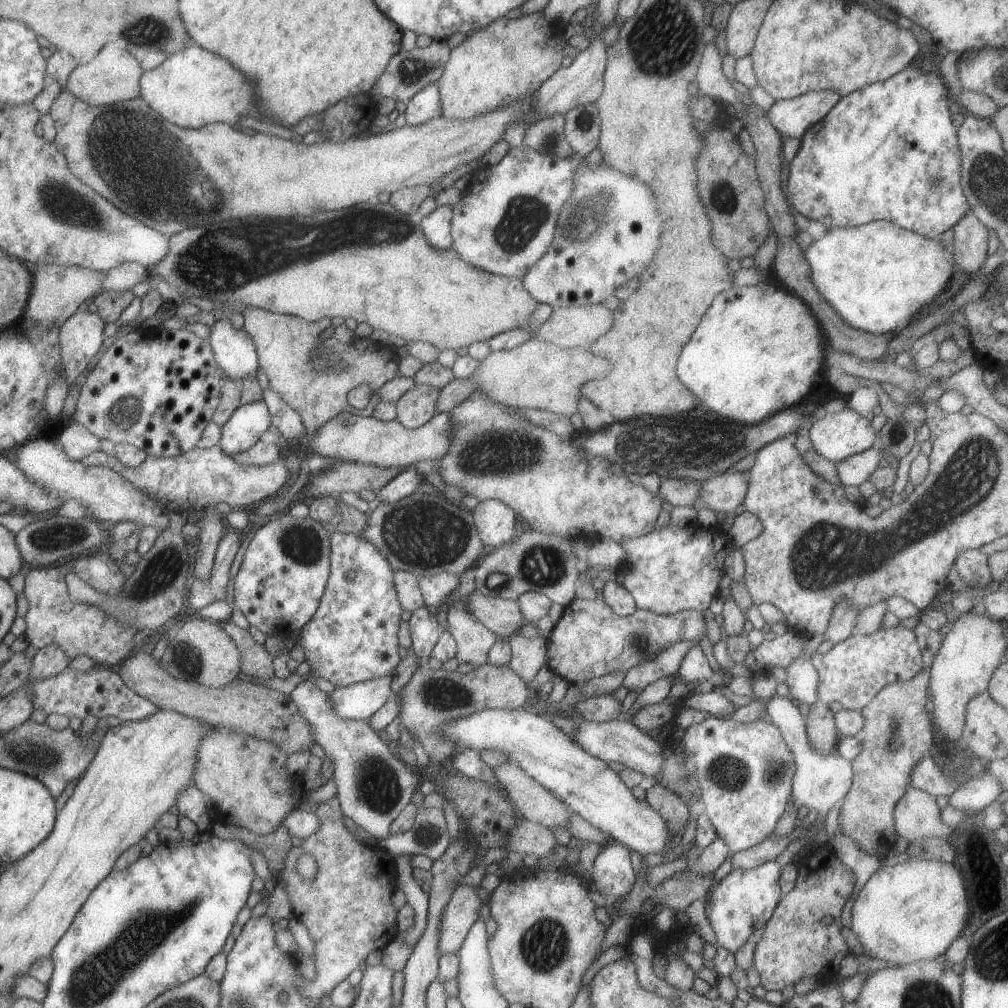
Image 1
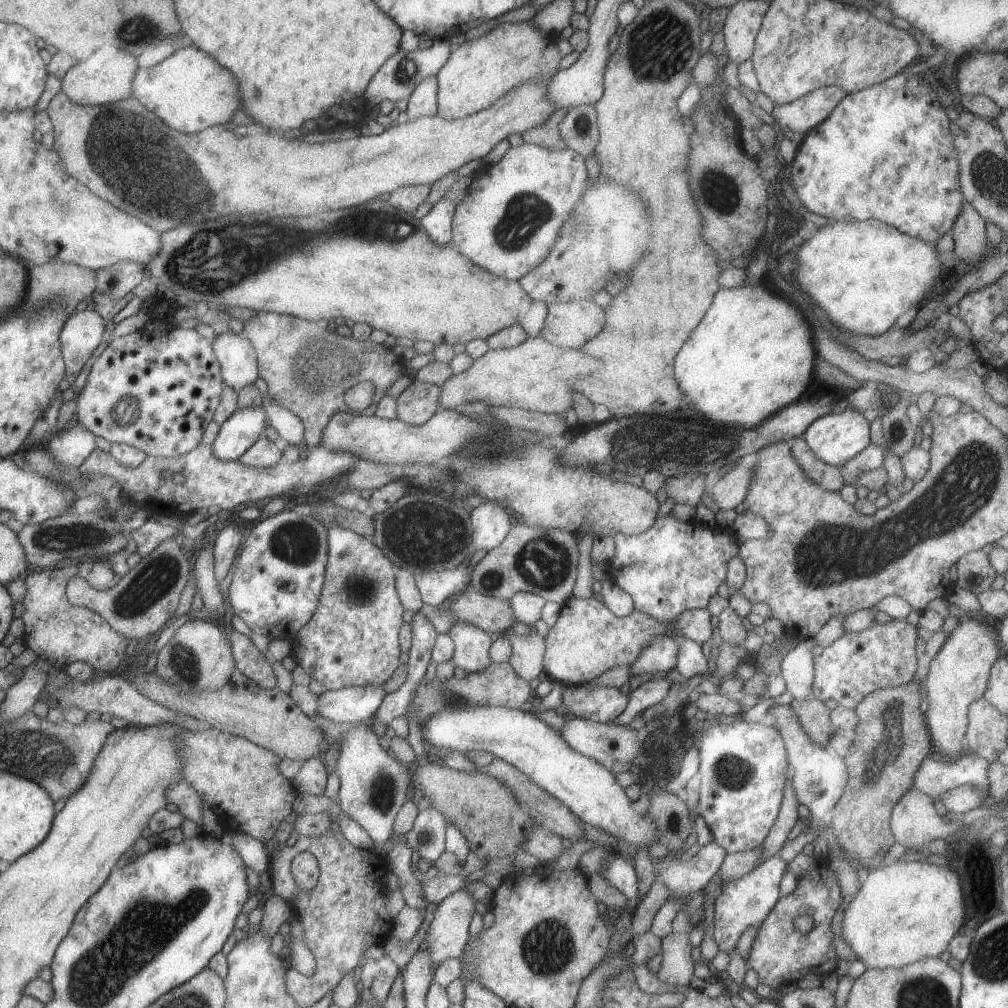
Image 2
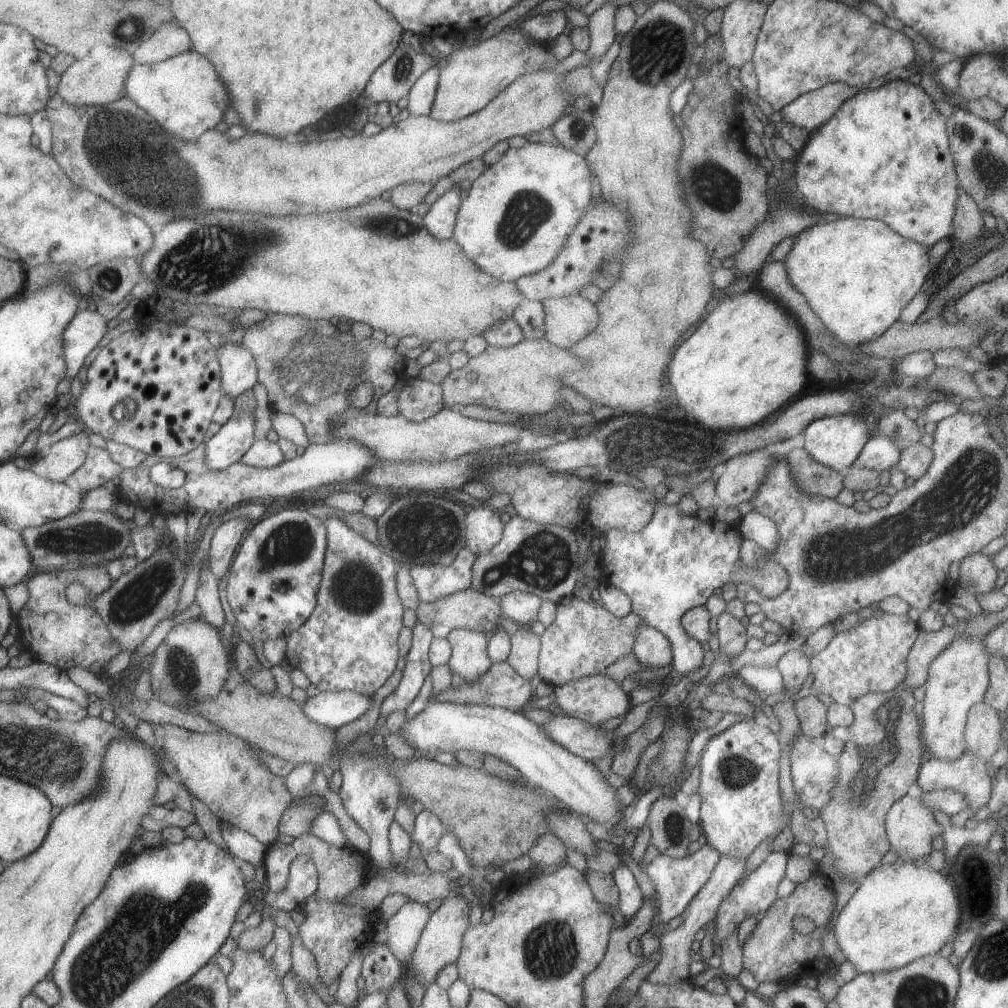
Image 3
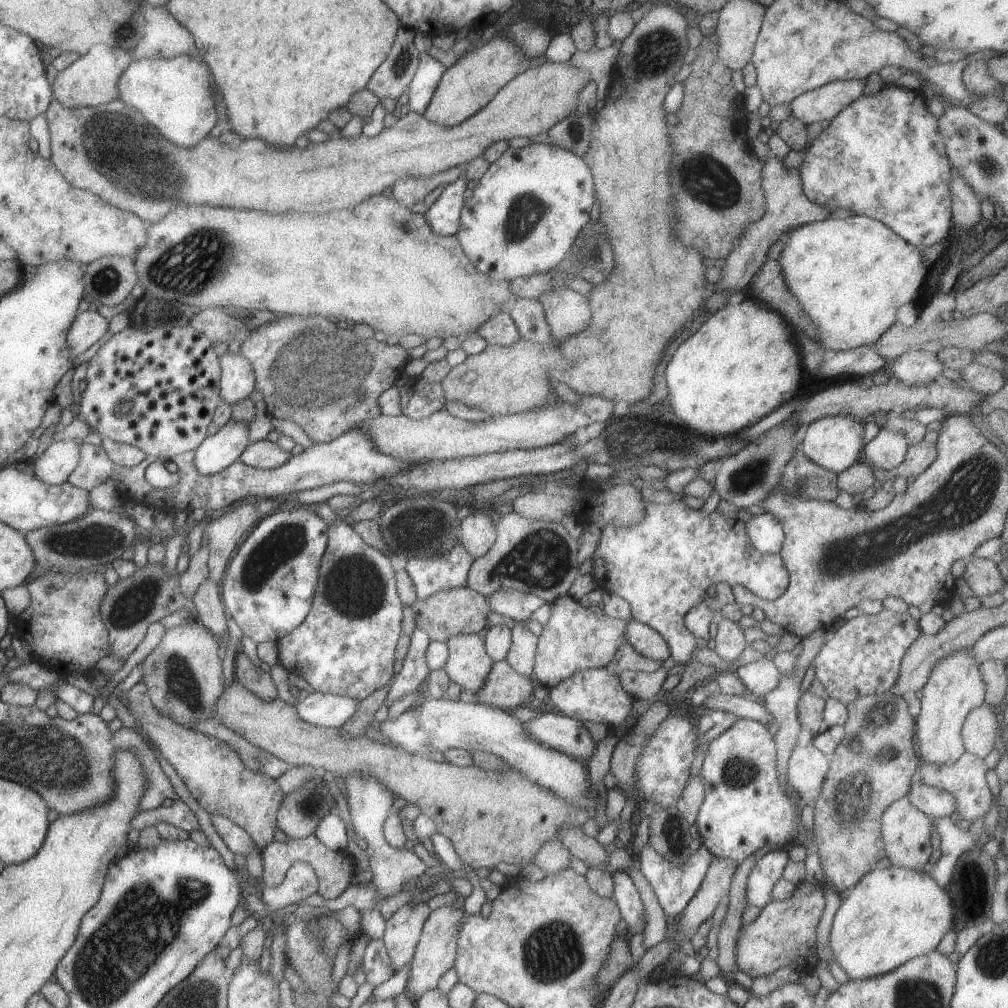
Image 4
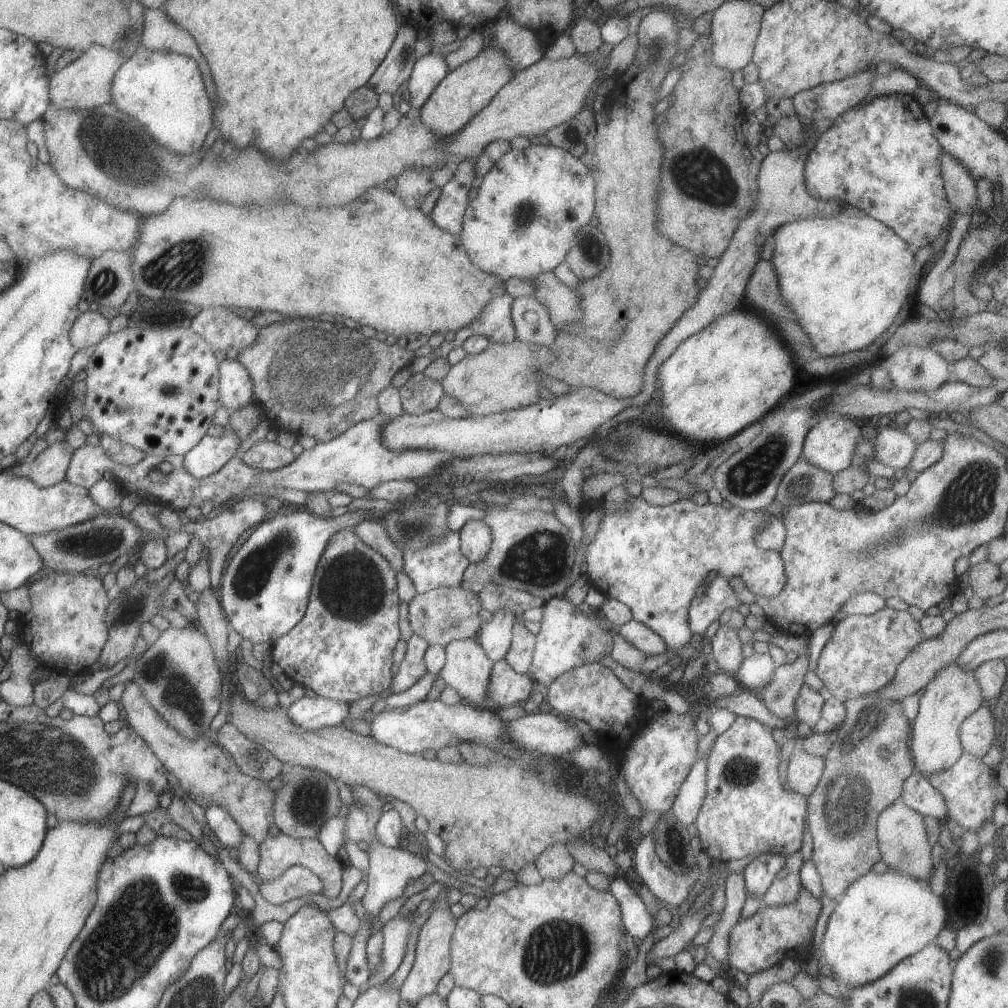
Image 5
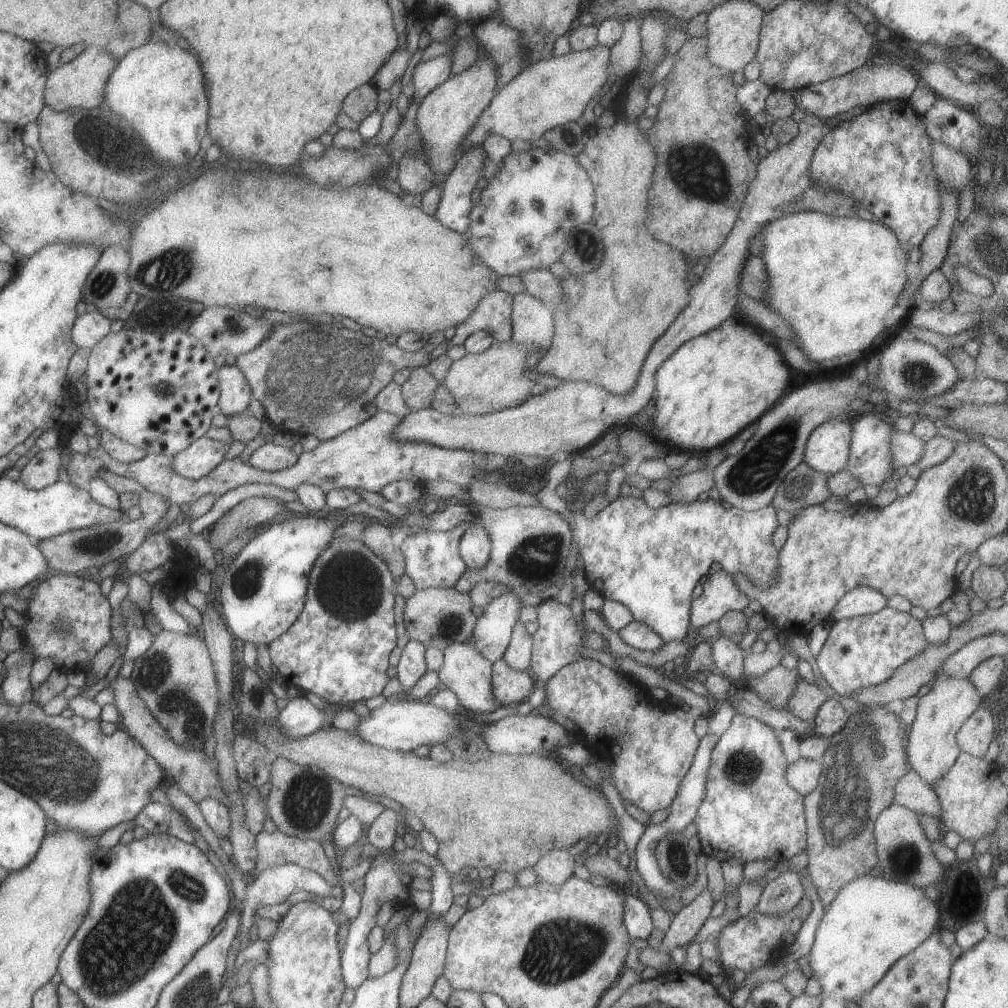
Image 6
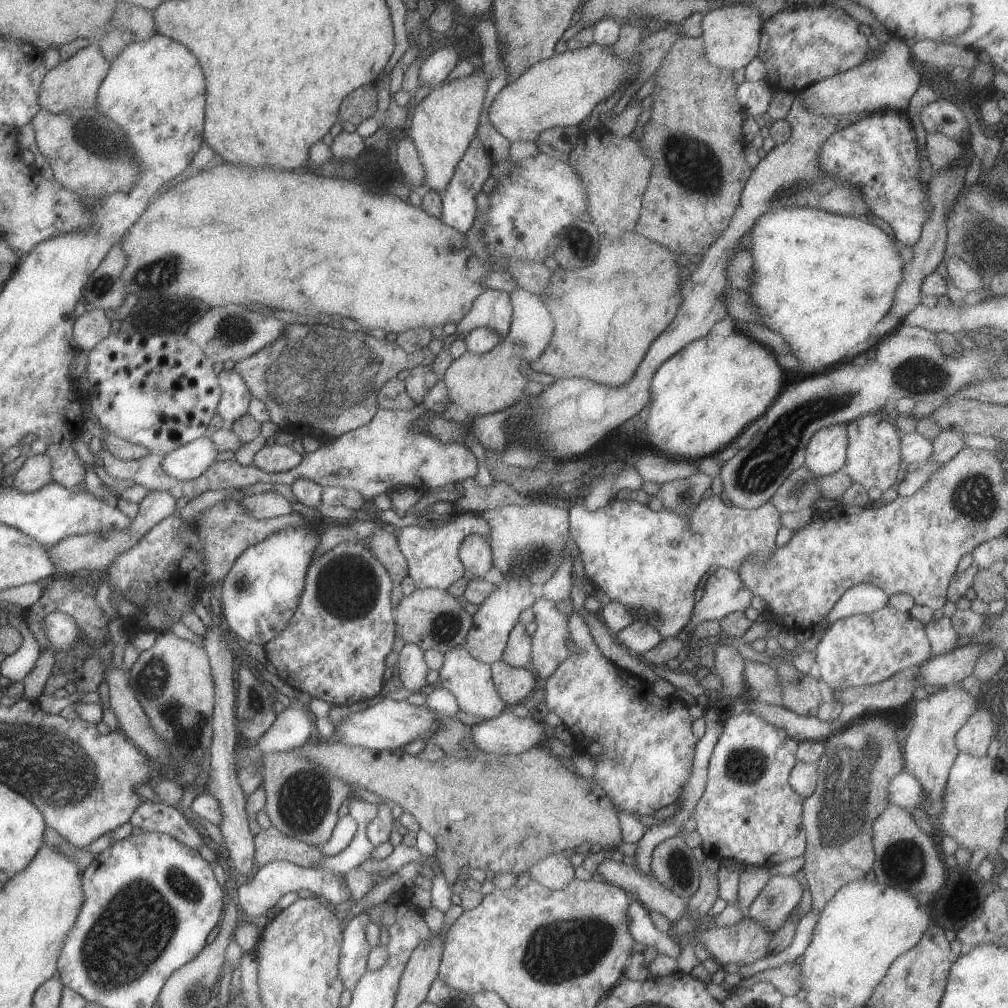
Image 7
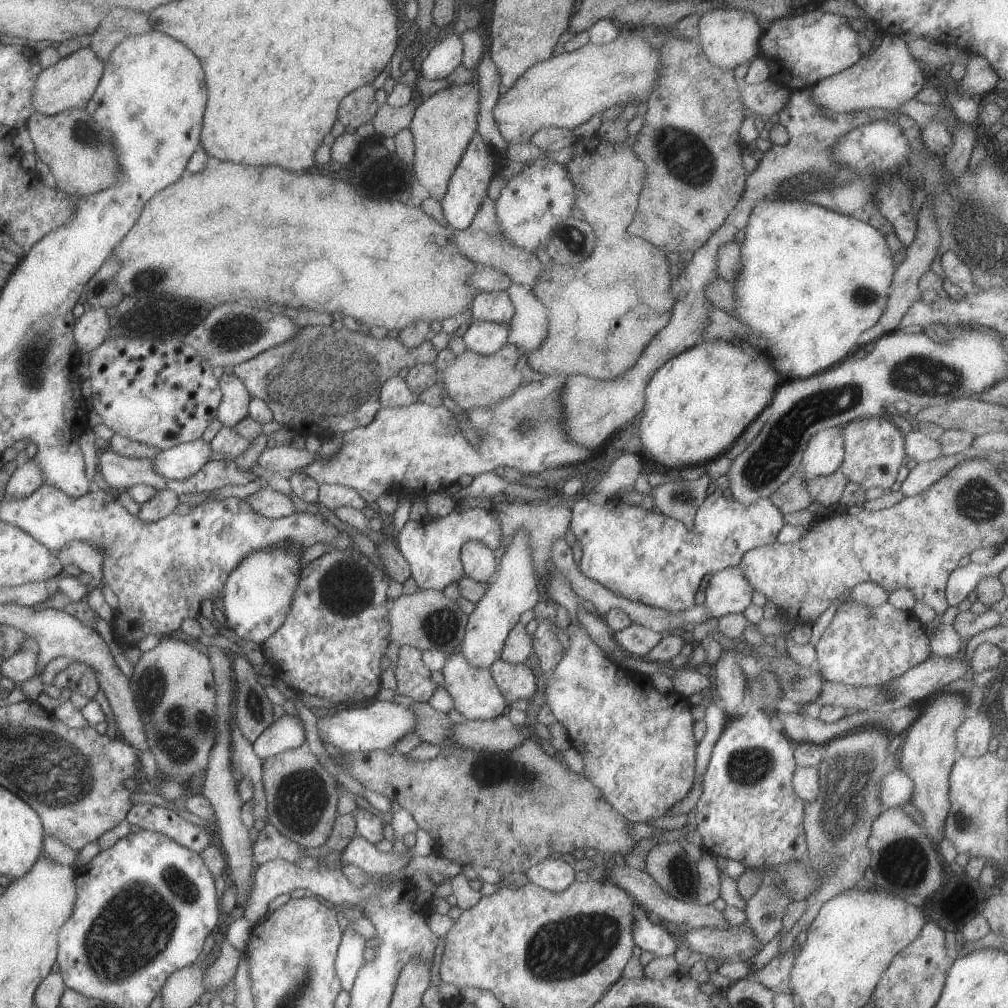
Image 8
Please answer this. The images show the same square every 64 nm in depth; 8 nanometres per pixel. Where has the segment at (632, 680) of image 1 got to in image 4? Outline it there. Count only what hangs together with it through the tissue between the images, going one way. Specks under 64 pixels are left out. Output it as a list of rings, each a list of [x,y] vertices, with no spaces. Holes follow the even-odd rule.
[[[632,619],[626,629],[628,642],[639,655],[663,663],[671,656],[666,639],[648,624]]]

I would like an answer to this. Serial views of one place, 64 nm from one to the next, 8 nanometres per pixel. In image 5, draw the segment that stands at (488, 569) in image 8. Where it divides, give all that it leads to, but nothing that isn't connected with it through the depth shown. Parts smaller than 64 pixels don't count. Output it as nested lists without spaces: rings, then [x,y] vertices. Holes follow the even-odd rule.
[[[484,519],[468,520],[459,531],[459,534],[461,535],[462,554],[471,563],[480,562],[491,549],[492,531]]]

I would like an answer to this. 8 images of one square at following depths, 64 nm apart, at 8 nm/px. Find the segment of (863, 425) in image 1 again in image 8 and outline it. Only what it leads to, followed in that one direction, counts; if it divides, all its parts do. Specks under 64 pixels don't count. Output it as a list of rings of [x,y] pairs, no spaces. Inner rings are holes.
[[[842,427],[819,431],[810,438],[802,458],[801,470],[807,477],[829,476],[839,471],[844,461]]]

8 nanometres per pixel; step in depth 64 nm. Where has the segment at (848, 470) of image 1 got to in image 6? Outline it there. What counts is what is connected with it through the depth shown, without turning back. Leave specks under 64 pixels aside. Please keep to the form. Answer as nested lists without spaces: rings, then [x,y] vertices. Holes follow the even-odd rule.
[[[894,428],[890,438],[890,448],[892,448],[892,462],[896,469],[917,464],[924,456],[924,446],[926,442],[920,440],[916,434],[907,434]]]

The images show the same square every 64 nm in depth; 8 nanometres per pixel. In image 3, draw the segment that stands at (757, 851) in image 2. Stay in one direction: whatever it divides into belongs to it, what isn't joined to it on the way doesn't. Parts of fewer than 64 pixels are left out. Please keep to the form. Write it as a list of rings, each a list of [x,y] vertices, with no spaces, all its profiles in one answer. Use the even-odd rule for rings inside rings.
[[[721,856],[718,864],[714,867],[711,879],[698,891],[698,894],[682,912],[682,925],[675,930],[669,928],[659,938],[660,960],[646,979],[663,985],[675,985],[680,981],[692,980],[689,966],[691,960],[695,957],[690,949],[694,944],[694,934],[708,922],[714,920],[719,904],[730,894],[731,888],[745,876],[746,866],[746,859],[735,856]]]

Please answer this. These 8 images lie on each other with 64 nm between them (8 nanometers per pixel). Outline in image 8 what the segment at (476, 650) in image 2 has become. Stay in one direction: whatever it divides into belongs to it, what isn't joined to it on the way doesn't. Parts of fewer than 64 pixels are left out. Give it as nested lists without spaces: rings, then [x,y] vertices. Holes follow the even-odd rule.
[[[460,650],[447,658],[446,664],[441,671],[444,675],[445,690],[452,696],[455,710],[466,719],[496,720],[496,718],[508,711],[509,705],[505,701],[502,692],[498,689],[498,684],[490,674],[489,668],[470,666]]]

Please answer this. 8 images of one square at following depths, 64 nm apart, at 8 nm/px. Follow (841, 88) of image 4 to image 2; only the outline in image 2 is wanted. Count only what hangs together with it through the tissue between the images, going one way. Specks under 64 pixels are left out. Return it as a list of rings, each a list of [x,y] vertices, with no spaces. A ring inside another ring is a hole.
[[[822,87],[806,93],[792,102],[776,105],[771,115],[774,125],[782,133],[806,134],[811,128],[826,120],[831,110],[847,95],[838,87]]]

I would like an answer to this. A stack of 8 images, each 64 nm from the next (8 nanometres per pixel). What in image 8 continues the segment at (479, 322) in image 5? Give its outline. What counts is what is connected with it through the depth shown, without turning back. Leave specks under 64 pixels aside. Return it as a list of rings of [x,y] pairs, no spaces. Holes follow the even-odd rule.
[[[506,291],[481,292],[471,305],[472,321],[509,324],[515,314],[515,307]]]

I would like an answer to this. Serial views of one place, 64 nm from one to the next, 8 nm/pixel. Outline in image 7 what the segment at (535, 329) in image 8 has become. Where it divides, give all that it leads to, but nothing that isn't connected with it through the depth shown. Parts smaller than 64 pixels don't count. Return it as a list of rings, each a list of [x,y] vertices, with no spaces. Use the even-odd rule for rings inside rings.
[[[522,288],[510,292],[513,316],[510,332],[505,339],[522,346],[522,359],[532,365],[548,348],[554,331],[554,322],[548,306],[536,294]]]

